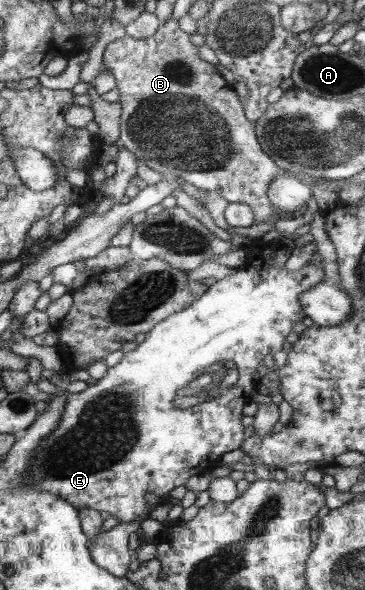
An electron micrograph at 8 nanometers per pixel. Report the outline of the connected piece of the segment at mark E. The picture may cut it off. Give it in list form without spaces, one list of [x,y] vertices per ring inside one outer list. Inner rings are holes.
[[[261,239],[252,240],[252,243],[244,247],[247,252],[247,259],[245,263],[239,267],[235,267],[235,273],[228,277],[217,280],[216,283],[209,286],[209,289],[191,306],[186,307],[184,310],[178,311],[176,314],[170,315],[163,322],[157,323],[152,327],[151,333],[143,343],[138,343],[137,348],[132,351],[125,352],[121,362],[117,363],[113,367],[107,368],[107,373],[103,378],[98,381],[89,382],[89,387],[81,393],[68,393],[68,401],[65,406],[64,414],[61,415],[61,421],[59,427],[47,435],[41,444],[36,448],[33,453],[33,459],[29,469],[25,469],[24,475],[21,475],[21,480],[25,482],[27,488],[33,488],[41,492],[51,492],[55,495],[60,495],[65,501],[72,503],[76,508],[87,506],[88,508],[96,509],[97,511],[107,511],[109,515],[117,517],[121,522],[129,522],[141,518],[141,515],[145,513],[145,491],[153,492],[158,496],[165,496],[165,493],[169,493],[171,489],[175,487],[181,487],[186,485],[186,482],[192,475],[199,475],[197,467],[203,467],[207,465],[207,461],[219,461],[219,457],[227,451],[233,451],[233,449],[239,449],[242,446],[243,439],[245,439],[245,426],[241,422],[243,415],[243,406],[246,403],[251,402],[251,392],[255,383],[253,383],[253,371],[257,369],[257,365],[263,361],[263,357],[267,353],[273,353],[273,351],[279,351],[285,343],[285,337],[293,331],[293,323],[299,323],[301,325],[303,318],[305,317],[304,307],[301,294],[305,293],[305,290],[309,290],[311,286],[317,285],[317,282],[324,281],[326,279],[323,271],[322,259],[319,258],[318,262],[314,262],[313,265],[304,265],[297,271],[288,271],[285,267],[280,269],[276,266],[275,256],[276,251],[279,249],[279,242],[265,243]],[[219,361],[233,361],[237,365],[237,371],[239,374],[239,381],[232,388],[219,394],[218,396],[207,397],[205,400],[189,409],[175,408],[173,399],[177,397],[178,391],[187,390],[189,383],[194,379],[197,379],[199,375],[207,373],[207,367],[217,363]]]

